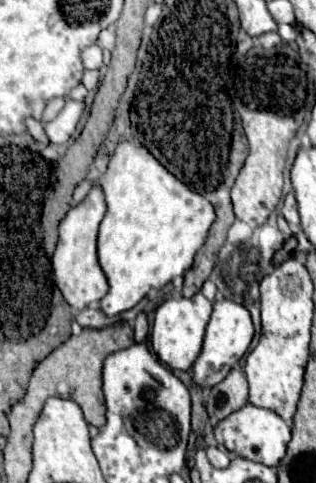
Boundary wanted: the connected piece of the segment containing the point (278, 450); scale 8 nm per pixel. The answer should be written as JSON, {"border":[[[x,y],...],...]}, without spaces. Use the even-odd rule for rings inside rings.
{"border":[[[247,403],[239,411],[227,415],[223,421],[219,421],[217,427],[213,427],[213,435],[215,435],[217,443],[225,445],[235,455],[249,459],[249,461],[263,463],[267,467],[277,467],[279,461],[285,457],[285,449],[291,439],[291,429],[275,411],[261,409],[261,407]]]}

